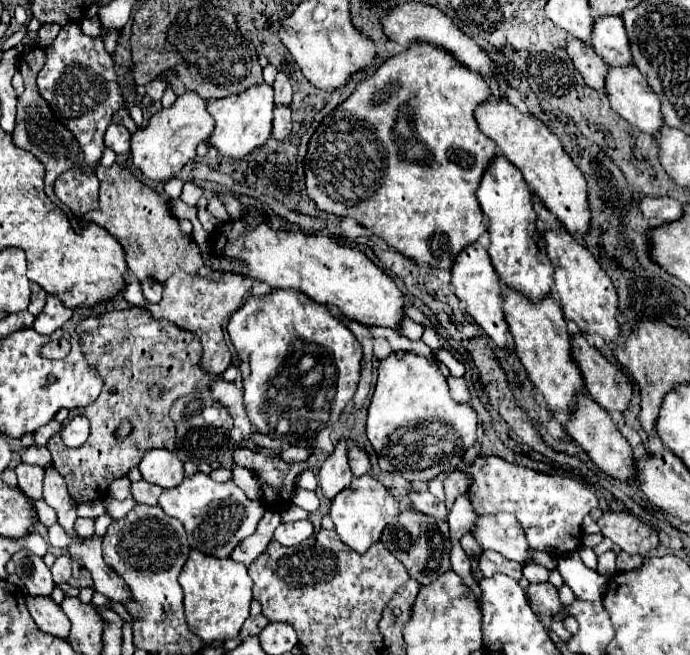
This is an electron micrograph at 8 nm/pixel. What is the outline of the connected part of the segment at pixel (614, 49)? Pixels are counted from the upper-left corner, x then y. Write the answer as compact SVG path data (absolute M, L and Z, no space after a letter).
M597 17L591 45L609 67L633 65L631 45L621 17Z

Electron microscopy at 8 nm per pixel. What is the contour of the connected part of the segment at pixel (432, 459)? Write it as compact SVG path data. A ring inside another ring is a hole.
M397 351L383 359L377 367L377 383L367 417L367 437L379 457L379 467L383 471L401 473L407 481L425 485L437 475L453 471L461 465L465 451L473 447L477 439L477 413L471 409L471 405L463 405L451 399L447 379L429 359Z

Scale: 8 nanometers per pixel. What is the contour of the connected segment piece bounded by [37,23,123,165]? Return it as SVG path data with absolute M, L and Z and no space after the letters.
M77 23L65 25L59 31L53 45L45 49L45 53L47 61L39 71L37 87L45 97L45 101L51 105L51 109L55 111L55 117L77 137L85 153L83 165L95 163L105 149L103 135L107 125L111 123L111 115L119 111L123 105L121 87L113 71L113 59L105 51L103 41L87 37Z

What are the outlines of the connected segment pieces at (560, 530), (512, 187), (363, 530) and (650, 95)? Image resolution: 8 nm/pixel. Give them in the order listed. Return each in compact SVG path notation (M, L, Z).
M495 455L479 457L467 471L473 473L473 483L467 495L479 515L483 511L513 513L537 551L561 555L579 549L583 541L583 517L597 507L597 495L583 483L565 475L549 475L525 465L509 463Z
M497 155L481 179L477 199L491 235L491 245L487 251L501 283L517 293L523 293L529 301L545 299L553 287L553 263L549 261L545 239L539 235L535 225L537 213L533 209L533 191L523 181L521 171L517 171L505 157Z
M373 475L353 477L351 485L345 487L331 501L329 515L335 523L335 531L345 545L349 545L357 553L365 553L373 543L379 541L383 529L399 515L399 501L381 485Z
M637 67L609 69L607 97L611 107L633 127L651 137L659 135L661 125L665 123L661 103Z

